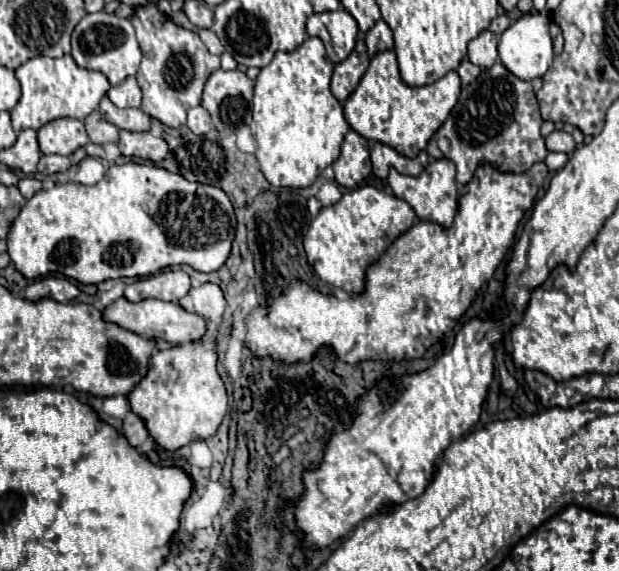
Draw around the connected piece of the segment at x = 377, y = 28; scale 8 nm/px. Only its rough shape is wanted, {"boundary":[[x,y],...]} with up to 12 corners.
{"boundary":[[379,20],[367,34],[369,56],[393,48],[393,30]]}

